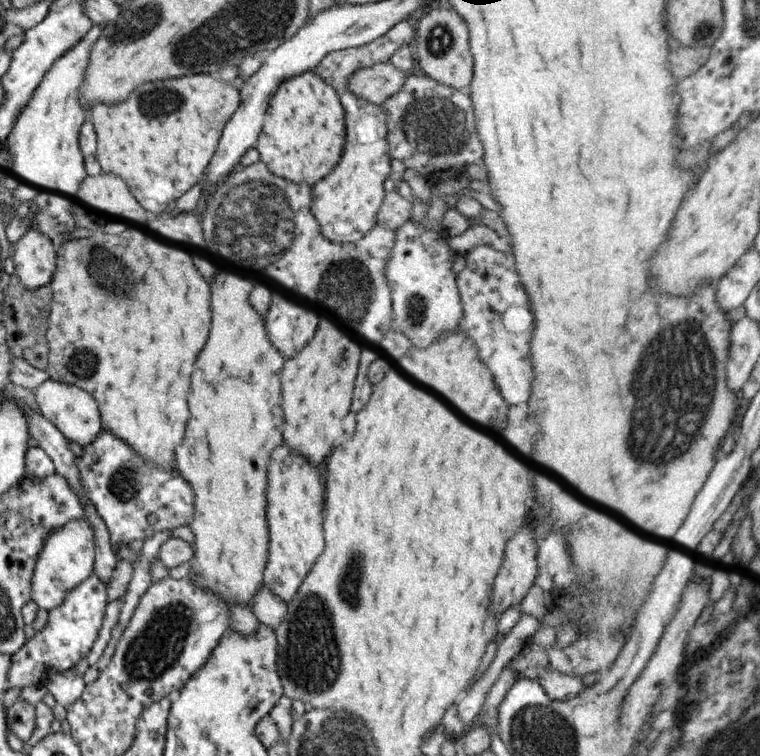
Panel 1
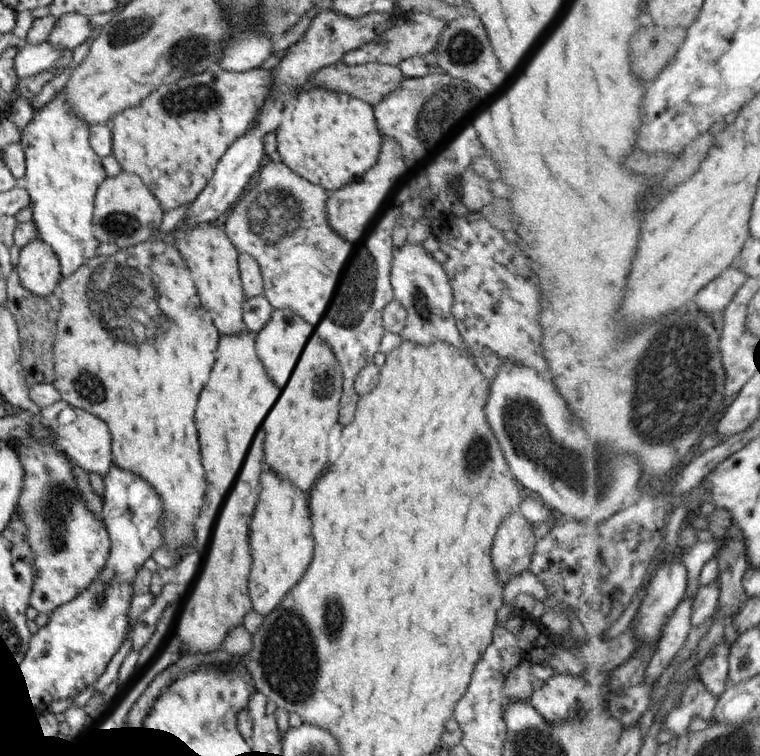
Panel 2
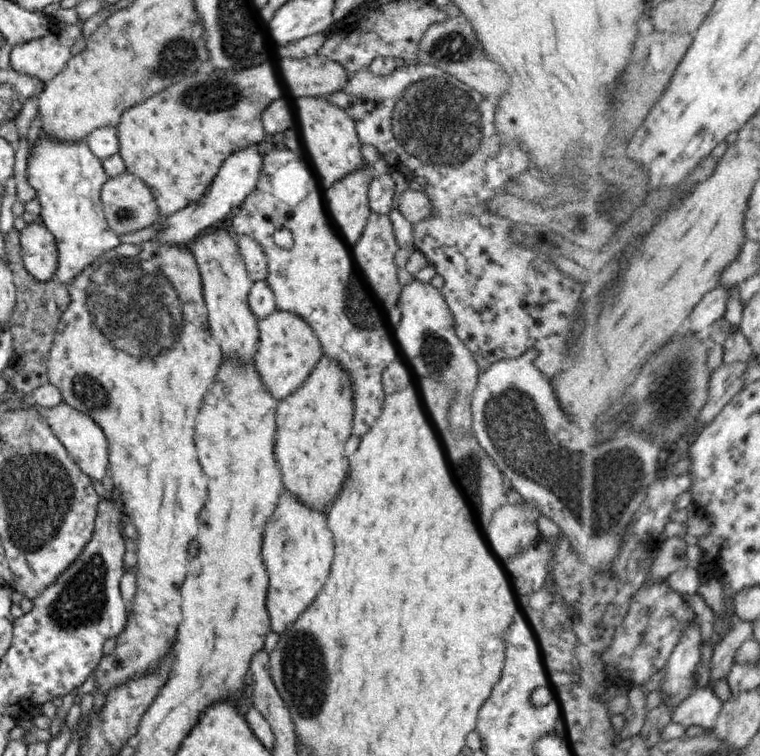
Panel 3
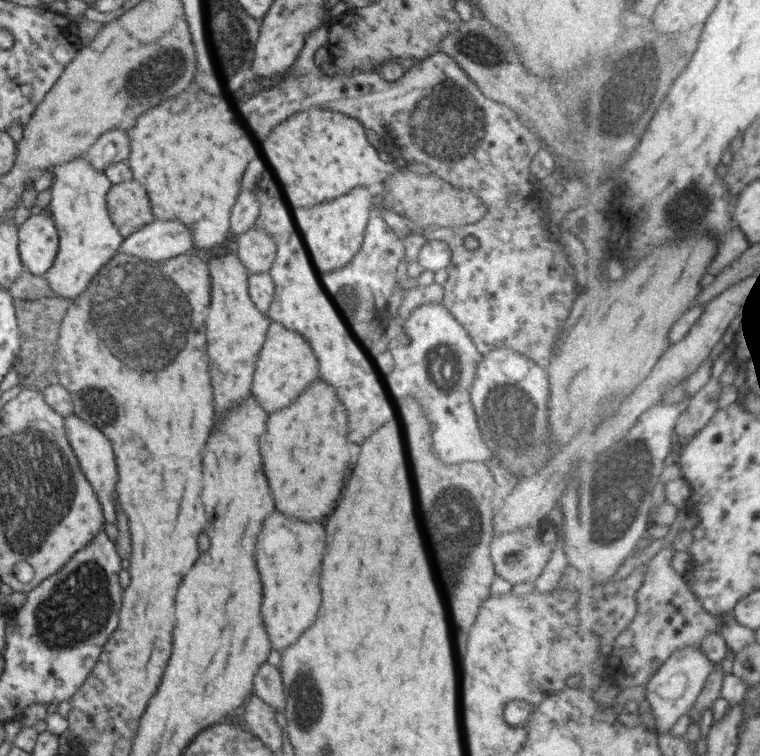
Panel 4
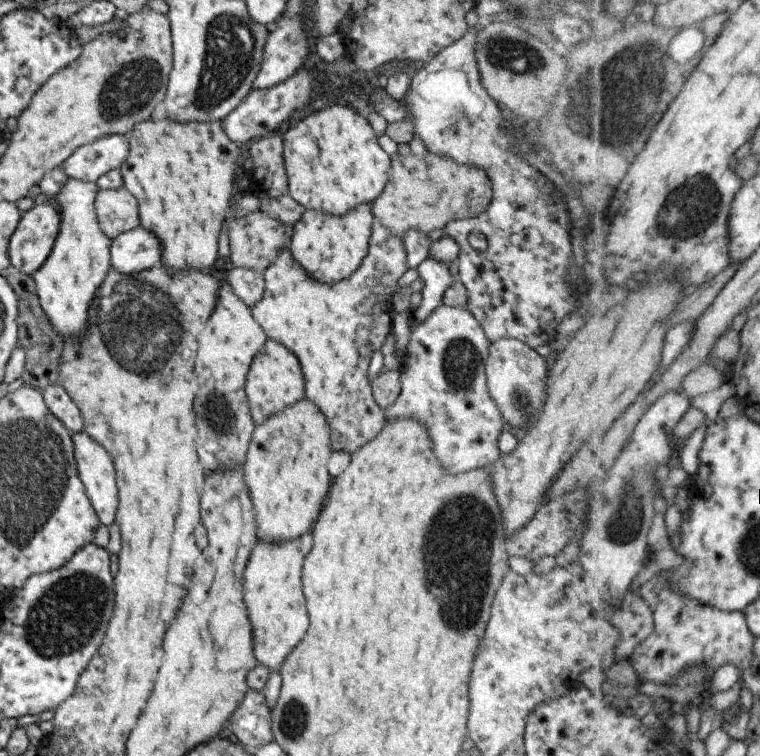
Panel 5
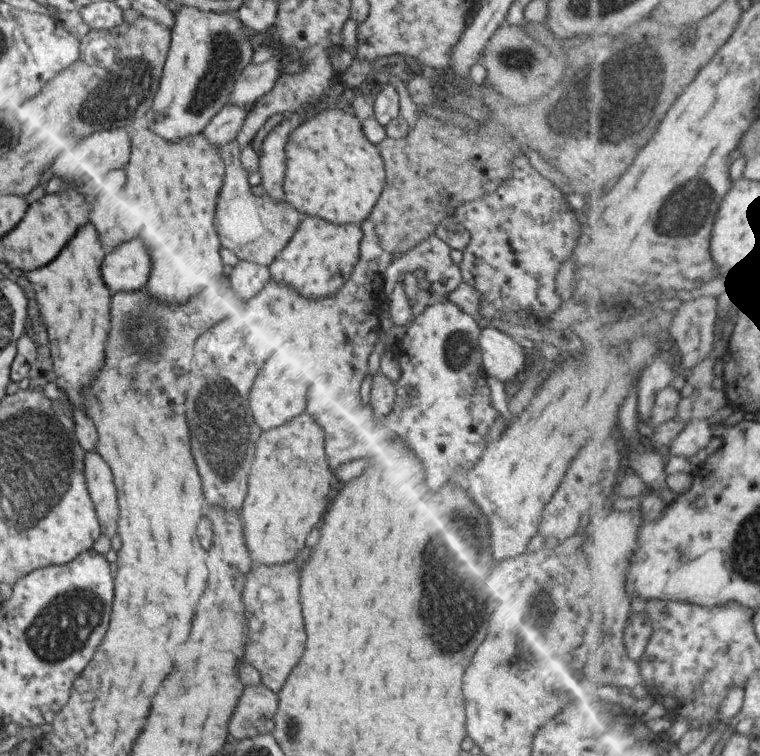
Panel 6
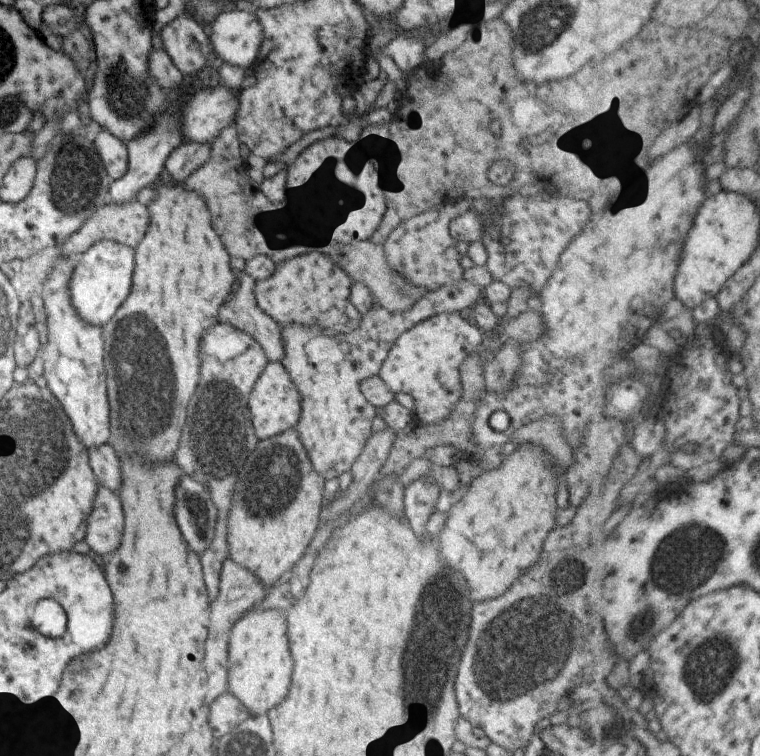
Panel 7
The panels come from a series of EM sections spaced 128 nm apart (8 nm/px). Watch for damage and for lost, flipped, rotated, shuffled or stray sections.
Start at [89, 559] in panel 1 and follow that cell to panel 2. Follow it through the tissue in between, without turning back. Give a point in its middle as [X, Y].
[71, 546]

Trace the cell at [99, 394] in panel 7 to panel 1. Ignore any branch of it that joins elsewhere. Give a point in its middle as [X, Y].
[48, 164]

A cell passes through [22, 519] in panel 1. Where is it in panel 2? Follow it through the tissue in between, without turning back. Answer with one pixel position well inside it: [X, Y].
[0, 575]

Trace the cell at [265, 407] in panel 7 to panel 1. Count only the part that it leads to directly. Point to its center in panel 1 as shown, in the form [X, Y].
[292, 321]

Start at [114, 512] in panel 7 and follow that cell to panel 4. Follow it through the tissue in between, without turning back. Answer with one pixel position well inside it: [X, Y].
[93, 452]

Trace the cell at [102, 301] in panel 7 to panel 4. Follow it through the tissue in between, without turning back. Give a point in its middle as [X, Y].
[161, 240]

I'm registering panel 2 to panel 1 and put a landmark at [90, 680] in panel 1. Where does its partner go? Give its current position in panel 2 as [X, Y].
[104, 693]

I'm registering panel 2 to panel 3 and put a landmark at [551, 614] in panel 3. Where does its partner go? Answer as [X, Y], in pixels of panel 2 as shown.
[558, 606]

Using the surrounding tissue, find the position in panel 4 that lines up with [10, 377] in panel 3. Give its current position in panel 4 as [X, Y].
[11, 376]

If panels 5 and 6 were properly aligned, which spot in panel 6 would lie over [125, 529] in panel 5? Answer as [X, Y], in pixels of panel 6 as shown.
[128, 532]

